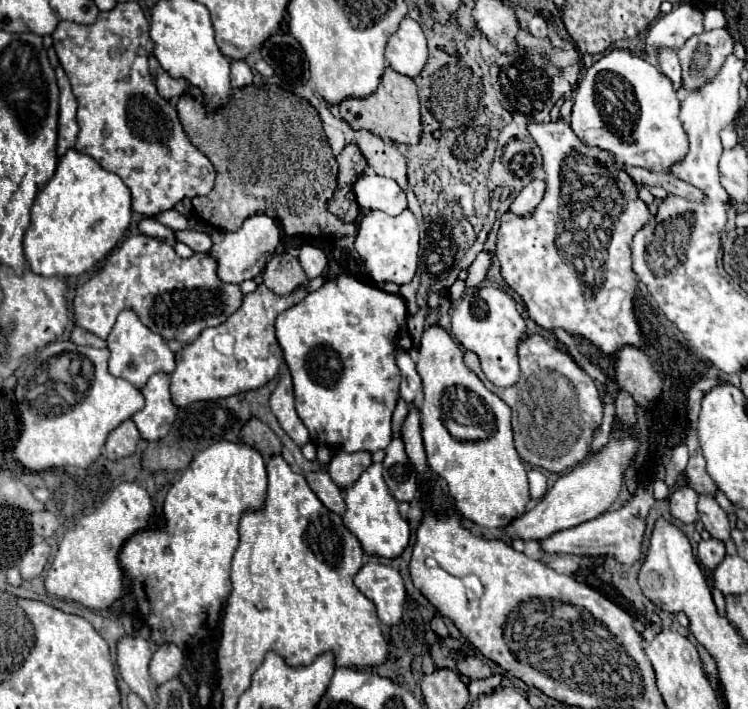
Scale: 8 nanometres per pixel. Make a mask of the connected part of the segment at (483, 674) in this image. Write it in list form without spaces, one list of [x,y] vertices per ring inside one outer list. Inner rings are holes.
[[[464,655],[464,657],[456,659],[454,669],[456,669],[460,675],[466,675],[466,677],[470,677],[470,679],[486,679],[486,677],[492,675],[488,663],[484,663],[478,655]]]

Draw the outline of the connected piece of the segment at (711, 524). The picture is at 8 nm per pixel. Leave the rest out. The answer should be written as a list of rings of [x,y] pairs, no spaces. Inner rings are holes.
[[[702,493],[698,497],[698,517],[704,523],[706,531],[720,541],[726,541],[730,537],[730,521],[728,515],[724,513],[724,509],[716,503],[716,499],[712,495]]]

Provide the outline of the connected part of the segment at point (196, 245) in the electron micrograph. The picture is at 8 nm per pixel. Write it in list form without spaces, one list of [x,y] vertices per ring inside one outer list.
[[[176,231],[176,239],[186,243],[192,251],[208,253],[212,249],[212,239],[200,231]]]

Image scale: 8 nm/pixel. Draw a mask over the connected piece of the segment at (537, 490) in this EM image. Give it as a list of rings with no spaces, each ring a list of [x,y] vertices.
[[[538,469],[528,471],[528,483],[530,483],[530,497],[542,499],[546,493],[546,477],[542,475],[542,471],[538,471]]]

